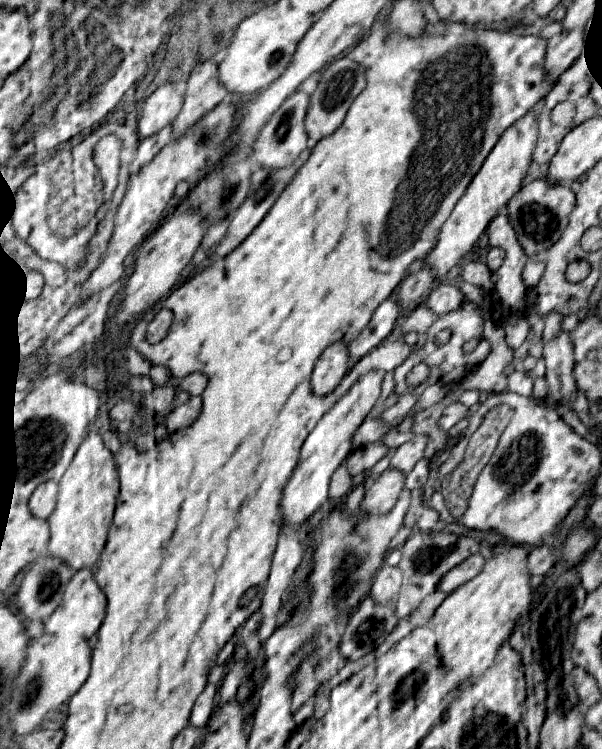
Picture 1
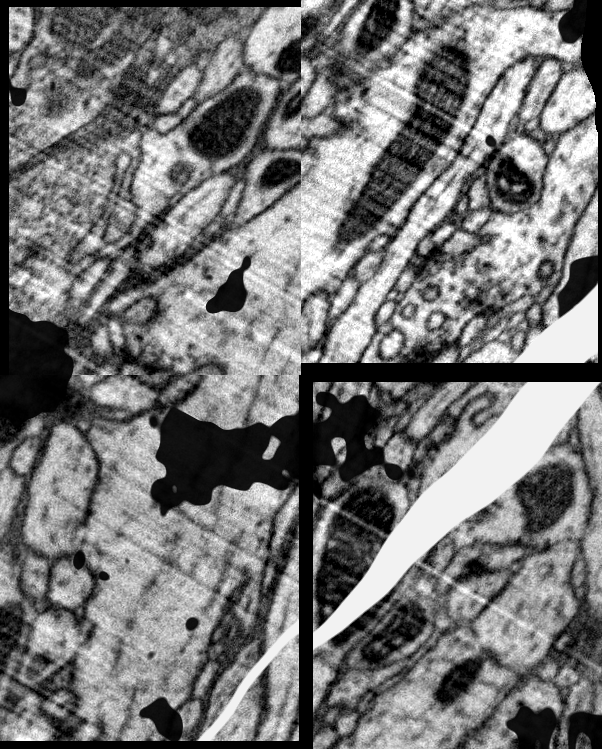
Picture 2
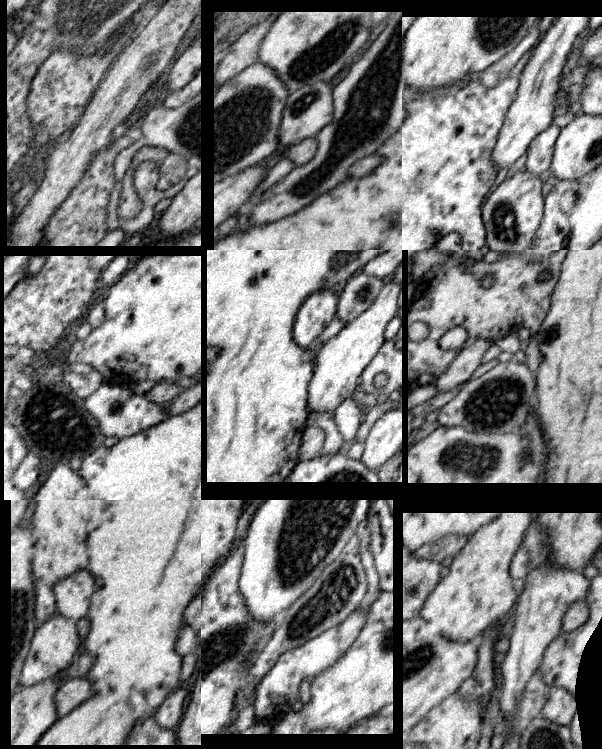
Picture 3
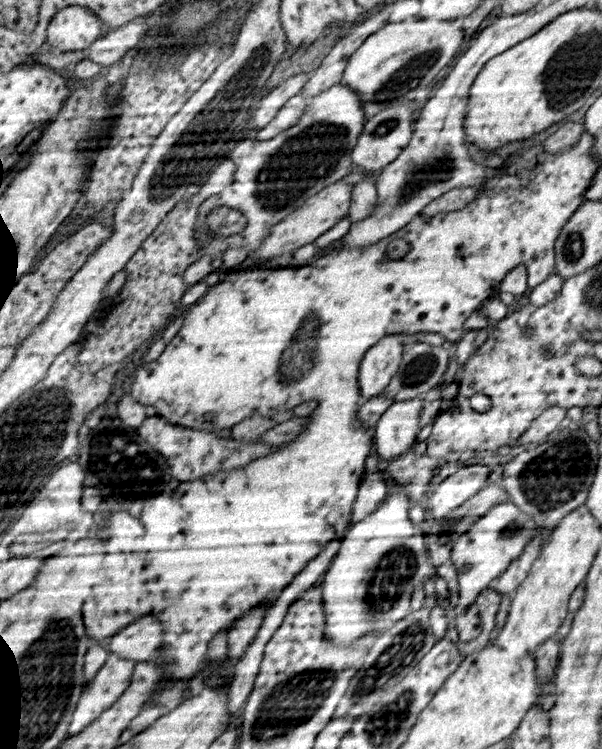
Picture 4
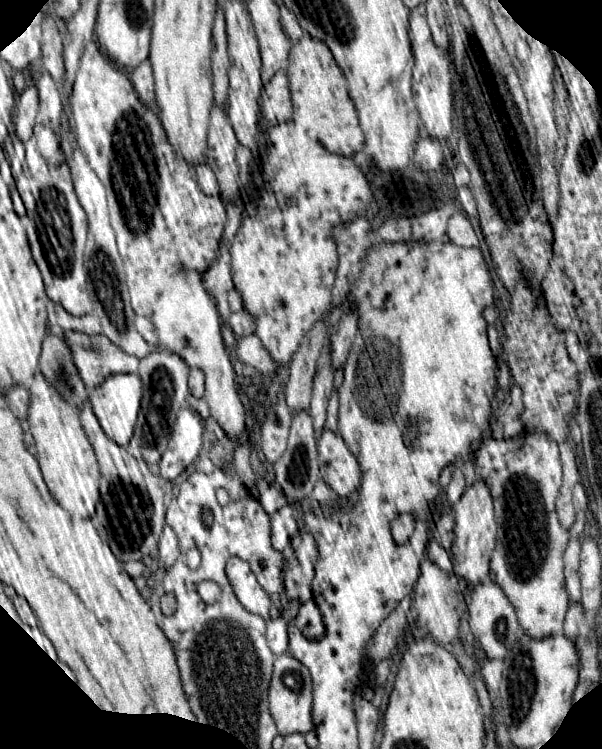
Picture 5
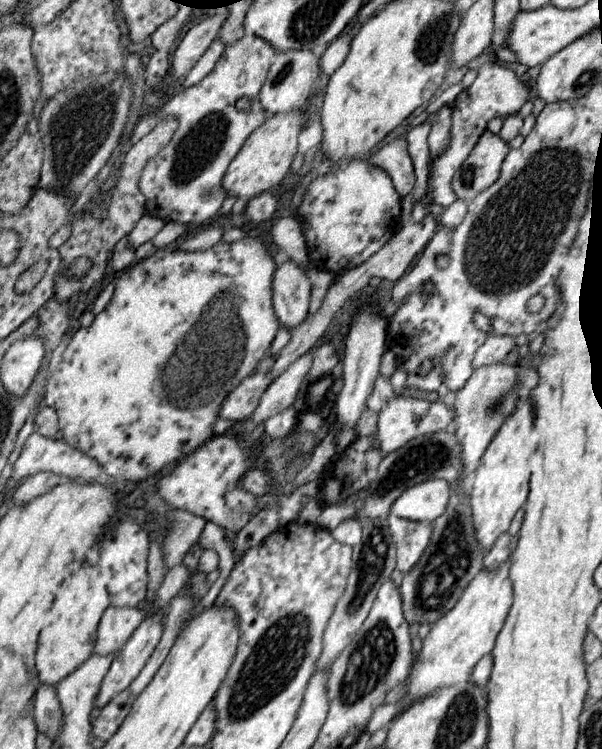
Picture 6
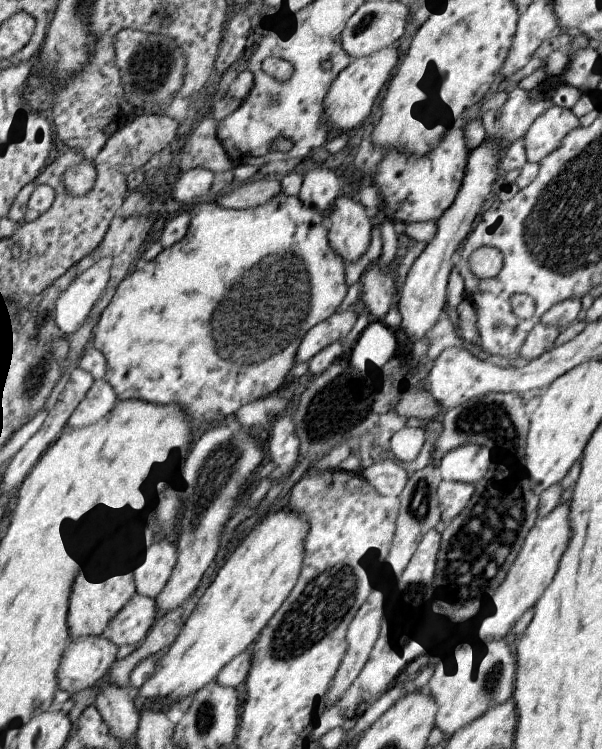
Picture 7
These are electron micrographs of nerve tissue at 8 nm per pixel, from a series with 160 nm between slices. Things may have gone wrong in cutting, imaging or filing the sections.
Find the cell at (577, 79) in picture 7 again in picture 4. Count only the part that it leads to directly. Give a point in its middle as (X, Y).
(263, 341)

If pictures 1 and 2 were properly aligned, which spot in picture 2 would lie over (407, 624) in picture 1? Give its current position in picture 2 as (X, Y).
(432, 643)

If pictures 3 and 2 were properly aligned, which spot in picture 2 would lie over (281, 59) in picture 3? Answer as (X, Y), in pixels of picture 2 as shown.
(287, 44)

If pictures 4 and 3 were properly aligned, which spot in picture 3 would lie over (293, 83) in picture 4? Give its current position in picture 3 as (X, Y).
(233, 43)

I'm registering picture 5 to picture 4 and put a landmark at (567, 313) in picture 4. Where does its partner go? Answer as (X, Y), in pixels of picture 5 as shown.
(242, 617)

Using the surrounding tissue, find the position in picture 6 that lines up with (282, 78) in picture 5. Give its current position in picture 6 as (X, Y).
(89, 653)

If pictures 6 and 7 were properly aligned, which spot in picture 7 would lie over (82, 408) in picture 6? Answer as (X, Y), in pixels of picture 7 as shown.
(136, 353)

